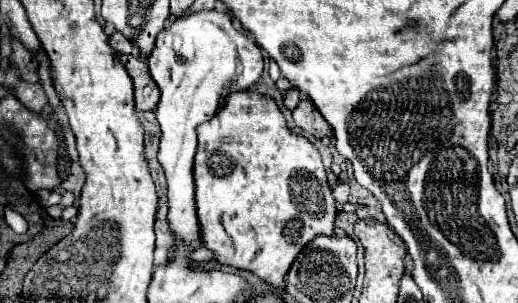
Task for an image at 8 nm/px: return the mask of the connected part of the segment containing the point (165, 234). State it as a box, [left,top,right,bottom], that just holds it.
[156,198,172,252]

